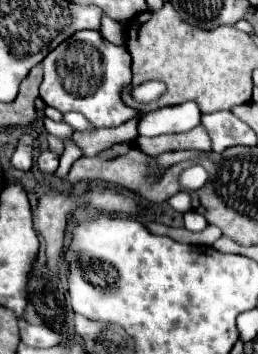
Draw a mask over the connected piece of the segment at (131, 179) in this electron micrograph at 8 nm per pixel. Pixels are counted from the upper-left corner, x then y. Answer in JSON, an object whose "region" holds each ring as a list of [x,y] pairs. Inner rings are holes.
{"region":[[[115,145],[95,157],[79,157],[71,167],[67,179],[72,184],[80,181],[105,181],[105,183],[121,185],[121,187],[137,193],[139,197],[143,197],[149,203],[163,203],[169,197],[173,197],[175,193],[179,193],[179,173],[195,163],[199,163],[199,161],[177,163],[177,165],[169,167],[157,181],[153,181],[153,179],[149,179],[149,173],[147,173],[147,155],[143,155],[137,149],[137,145]]]}

